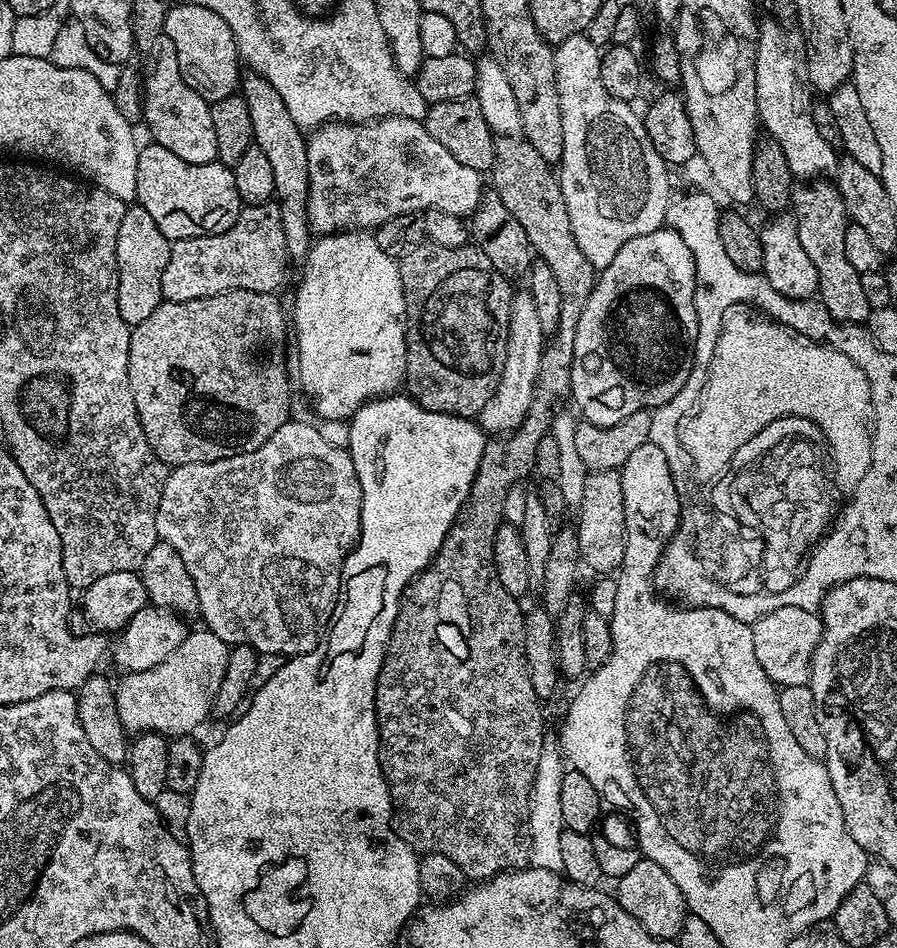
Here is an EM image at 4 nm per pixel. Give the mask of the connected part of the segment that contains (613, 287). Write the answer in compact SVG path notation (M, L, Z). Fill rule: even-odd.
M661 226L650 234L630 238L630 242L626 242L626 246L622 246L622 250L618 250L618 254L614 254L614 262L610 262L610 266L606 266L599 273L590 298L586 298L586 310L582 310L582 318L578 318L578 334L574 334L570 396L571 399L576 399L576 404L580 407L581 412L579 415L587 423L603 428L614 426L614 422L622 422L622 418L630 418L630 414L661 408L666 402L670 402L670 398L674 398L674 394L678 394L678 390L682 390L682 386L686 386L686 378L690 378L692 359L698 338L698 314L694 306L695 297L696 267L694 266L694 258L690 254L690 246L686 246L686 242L682 242L682 234L678 234L672 228Z

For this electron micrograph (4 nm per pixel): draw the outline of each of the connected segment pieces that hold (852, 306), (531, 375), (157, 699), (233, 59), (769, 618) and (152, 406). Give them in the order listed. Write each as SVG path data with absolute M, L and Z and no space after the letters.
M824 178L801 184L792 193L790 212L796 217L802 247L810 257L810 262L814 262L814 270L818 270L818 299L837 324L863 325L872 308L862 290L861 273L854 270L846 258L845 239L850 221L840 192L835 183Z
M527 290L513 295L510 306L510 322L508 323L508 349L506 350L506 366L502 370L502 378L498 382L498 390L494 390L494 398L482 406L478 423L485 433L507 434L515 432L518 425L526 418L532 400L536 397L536 383L542 364L542 354L546 343L546 333L538 319L538 310L534 306L534 298Z
M207 630L199 631L189 631L188 636L182 642L182 646L178 646L178 650L174 650L174 654L170 654L170 658L166 658L166 662L158 662L158 666L154 666L150 670L130 672L119 677L121 679L120 684L118 680L115 685L116 706L118 718L125 732L129 734L158 732L161 736L175 738L195 733L195 728L204 719L209 719L212 703L216 701L216 695L222 686L222 678L226 674L230 645L222 642L222 638L218 638L218 634Z
M194 2L173 3L172 9L166 14L164 36L171 40L178 54L178 70L182 70L182 78L186 86L190 86L190 90L198 93L202 99L208 101L209 105L218 103L222 98L237 95L242 84L240 49L236 47L236 39L230 26L226 26L226 22L219 14L214 14L214 10L206 10L206 6L198 6Z
M798 606L775 607L770 614L758 618L758 622L751 625L751 630L754 634L754 655L773 684L785 688L808 683L812 655L824 634L824 622L816 612L802 610Z
M226 290L222 294L214 294L206 298L194 298L190 302L170 302L164 300L146 318L146 322L132 328L130 338L130 354L128 355L128 373L130 386L134 394L134 406L138 410L138 418L154 454L163 464L175 466L178 464L201 464L214 462L222 458L237 456L243 452L253 452L278 430L293 415L292 384L288 381L288 372L284 369L284 356L280 352L268 352L276 348L284 340L284 331L289 331L290 324L284 321L284 308L280 305L279 295L270 292L255 292L254 290Z

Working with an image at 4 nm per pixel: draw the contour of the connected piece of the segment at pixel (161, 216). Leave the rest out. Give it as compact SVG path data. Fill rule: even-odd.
M155 142L143 145L138 154L135 203L144 207L146 214L158 222L158 230L162 230L162 234L171 241L222 234L234 226L242 207L229 165L182 162L178 154L170 154L166 146Z

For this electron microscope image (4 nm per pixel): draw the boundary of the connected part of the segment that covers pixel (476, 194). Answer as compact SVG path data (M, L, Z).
M383 116L381 120L369 120L363 124L321 124L307 137L307 142L310 170L308 224L316 234L375 230L390 222L390 218L411 212L423 214L428 208L447 210L450 214L468 218L476 211L486 191L486 180L481 172L462 166L442 142L429 134L421 121L405 116Z

